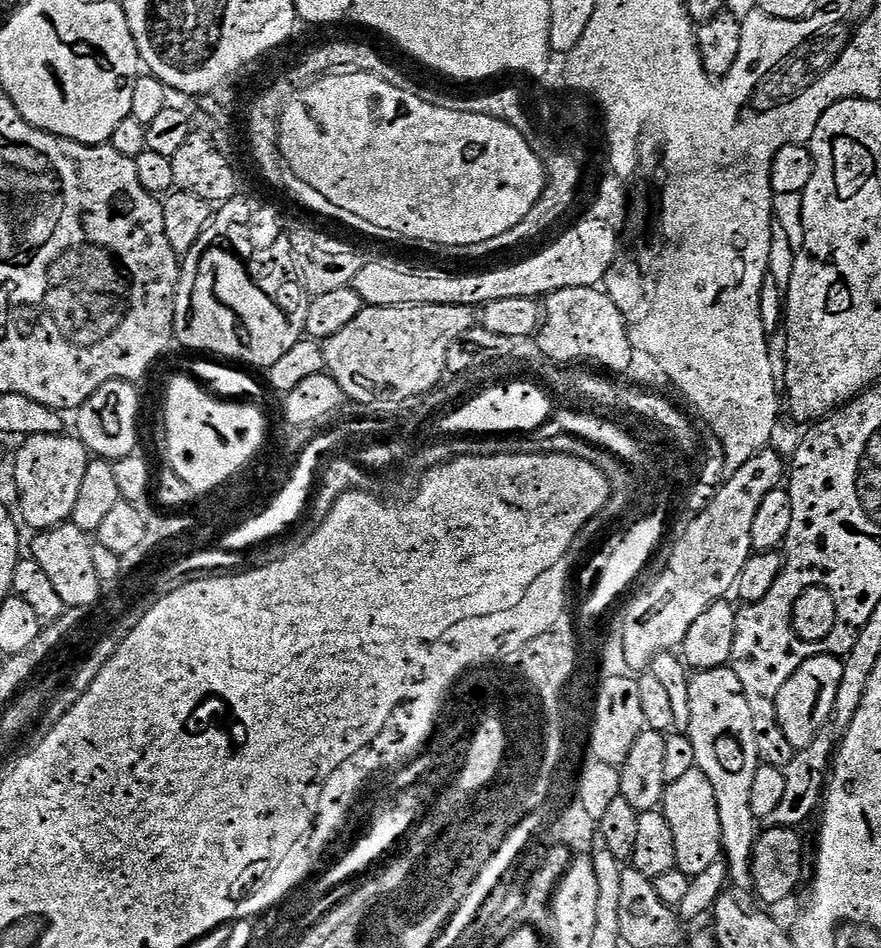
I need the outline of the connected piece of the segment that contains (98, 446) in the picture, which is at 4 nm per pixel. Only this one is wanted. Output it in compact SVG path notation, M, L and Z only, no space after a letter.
M111 380L106 382L85 404L75 413L75 435L88 447L93 457L117 461L124 456L131 456L137 451L136 427L140 424L140 396L136 393L137 385L126 380Z

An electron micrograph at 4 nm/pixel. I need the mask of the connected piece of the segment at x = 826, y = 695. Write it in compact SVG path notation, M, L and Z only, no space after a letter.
M814 654L782 686L782 694L778 694L776 713L778 726L782 726L782 734L786 734L786 742L797 750L805 748L814 740L817 733L825 729L834 710L834 698L838 698L838 682L842 682L843 659L839 656Z

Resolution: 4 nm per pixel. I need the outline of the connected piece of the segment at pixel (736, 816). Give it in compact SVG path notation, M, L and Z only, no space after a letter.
M728 666L696 672L688 681L688 692L690 716L686 735L694 746L696 767L714 786L720 846L722 859L728 864L728 879L731 887L748 890L752 887L752 847L758 835L758 821L750 810L750 786L758 767L750 710Z

